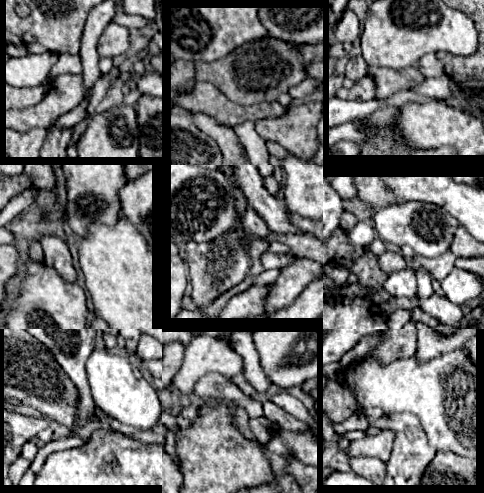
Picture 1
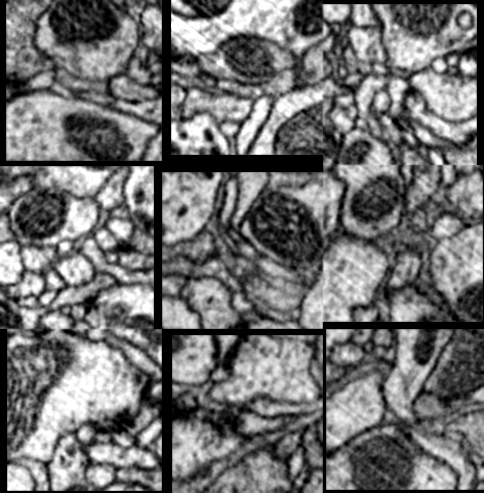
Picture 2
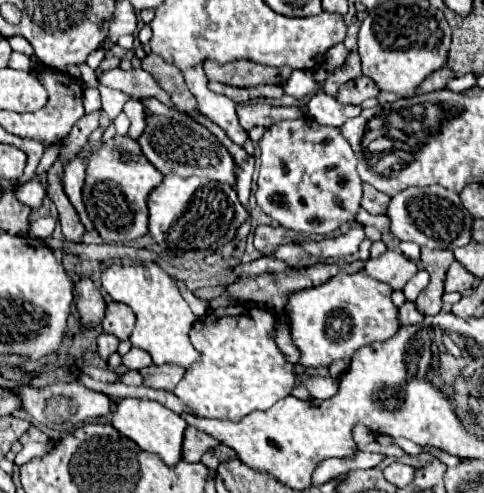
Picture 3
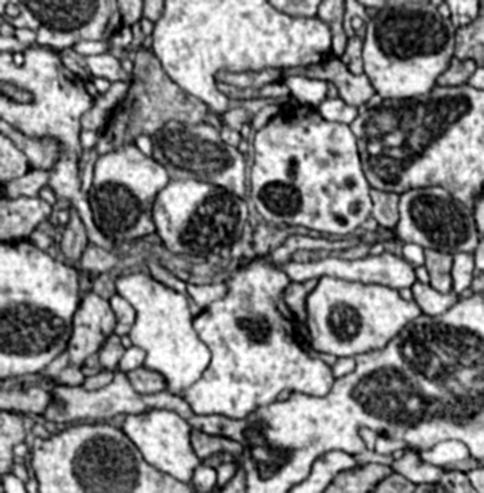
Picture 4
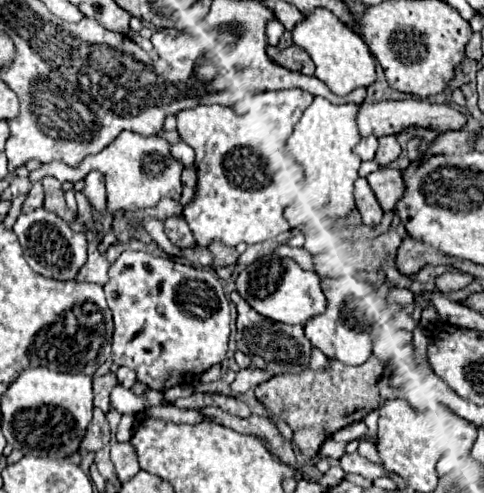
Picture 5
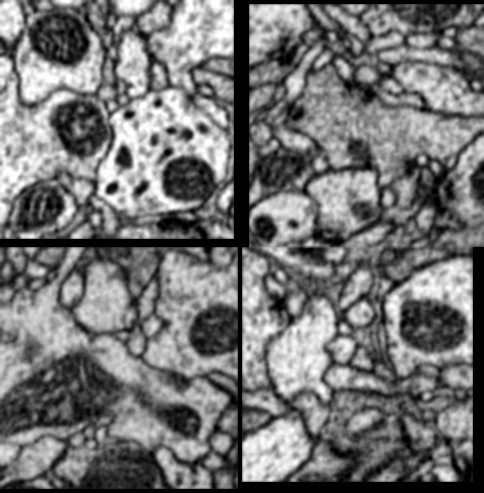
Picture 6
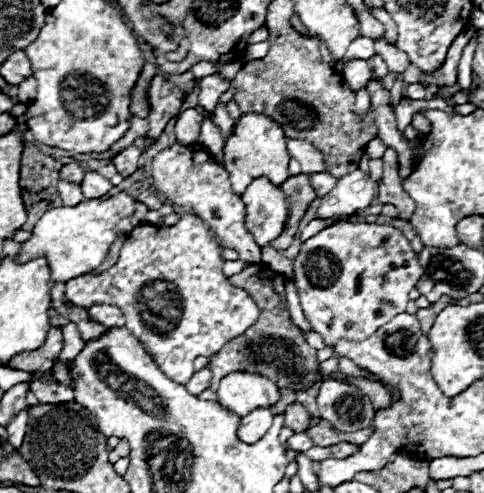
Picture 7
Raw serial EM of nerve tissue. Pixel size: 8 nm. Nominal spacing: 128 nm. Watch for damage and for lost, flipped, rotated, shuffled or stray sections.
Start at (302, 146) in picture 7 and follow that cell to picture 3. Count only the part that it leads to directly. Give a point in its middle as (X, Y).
(249, 115)

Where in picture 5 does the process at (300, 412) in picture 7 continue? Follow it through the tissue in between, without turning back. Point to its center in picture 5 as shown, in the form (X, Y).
(54, 200)

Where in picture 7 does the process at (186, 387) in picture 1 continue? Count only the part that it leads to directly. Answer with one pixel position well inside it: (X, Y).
(169, 283)

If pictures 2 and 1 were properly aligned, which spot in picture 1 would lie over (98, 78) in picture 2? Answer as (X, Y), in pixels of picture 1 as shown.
(396, 72)

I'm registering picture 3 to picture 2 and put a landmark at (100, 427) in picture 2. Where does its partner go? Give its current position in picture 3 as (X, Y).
(390, 430)

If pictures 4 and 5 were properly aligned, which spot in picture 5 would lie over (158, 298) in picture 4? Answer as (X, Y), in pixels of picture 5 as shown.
(328, 204)

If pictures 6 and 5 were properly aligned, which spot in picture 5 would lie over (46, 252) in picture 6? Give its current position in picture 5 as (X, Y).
(60, 211)

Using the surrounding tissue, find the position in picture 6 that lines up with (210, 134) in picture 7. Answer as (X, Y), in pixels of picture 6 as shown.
(365, 238)

